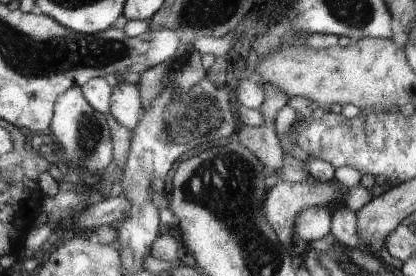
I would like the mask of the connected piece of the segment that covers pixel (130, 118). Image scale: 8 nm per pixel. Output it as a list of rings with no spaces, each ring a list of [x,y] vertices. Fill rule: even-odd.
[[[119,79],[113,87],[113,98],[110,99],[109,114],[119,124],[132,131],[139,124],[143,111],[137,86],[127,84],[123,79]]]

